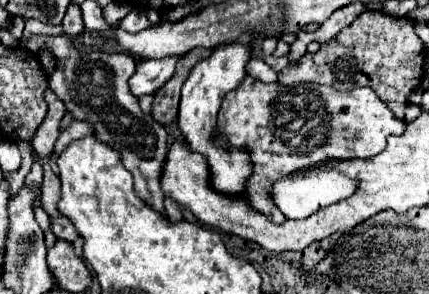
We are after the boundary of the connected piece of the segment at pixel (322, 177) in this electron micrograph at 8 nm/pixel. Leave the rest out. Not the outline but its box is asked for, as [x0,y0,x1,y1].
[270,164,358,220]

